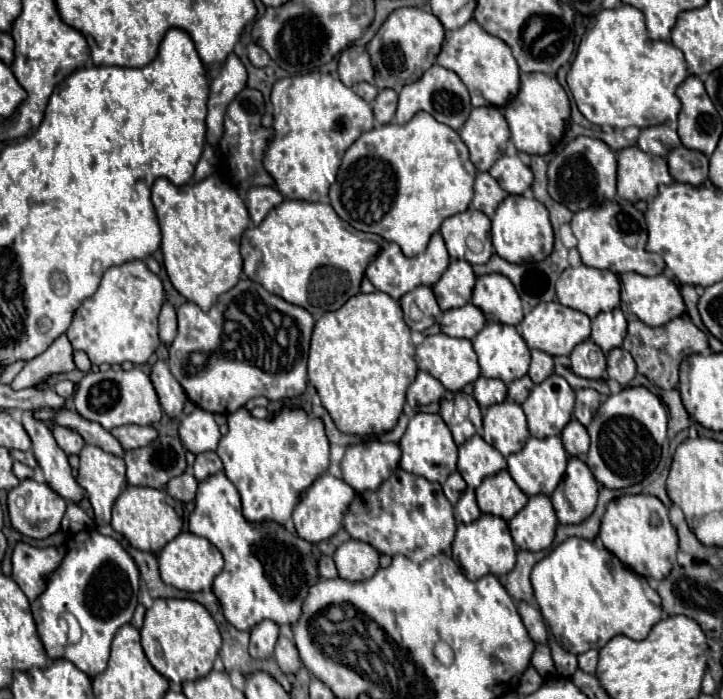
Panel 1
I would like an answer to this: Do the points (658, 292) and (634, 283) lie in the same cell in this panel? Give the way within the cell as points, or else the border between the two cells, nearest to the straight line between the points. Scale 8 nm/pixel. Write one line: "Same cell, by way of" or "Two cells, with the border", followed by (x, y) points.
Same cell, by way of (646, 286)

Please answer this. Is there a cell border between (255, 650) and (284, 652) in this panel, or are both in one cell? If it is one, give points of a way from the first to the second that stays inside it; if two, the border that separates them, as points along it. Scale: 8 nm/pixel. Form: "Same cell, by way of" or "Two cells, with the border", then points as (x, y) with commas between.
Two cells, with the border (275, 649), (275, 644), (277, 644), (278, 637), (282, 633)

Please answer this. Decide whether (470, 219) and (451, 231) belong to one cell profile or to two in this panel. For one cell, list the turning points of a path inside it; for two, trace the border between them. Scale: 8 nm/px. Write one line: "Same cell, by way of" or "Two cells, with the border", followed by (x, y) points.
Same cell, by way of (455, 228)

